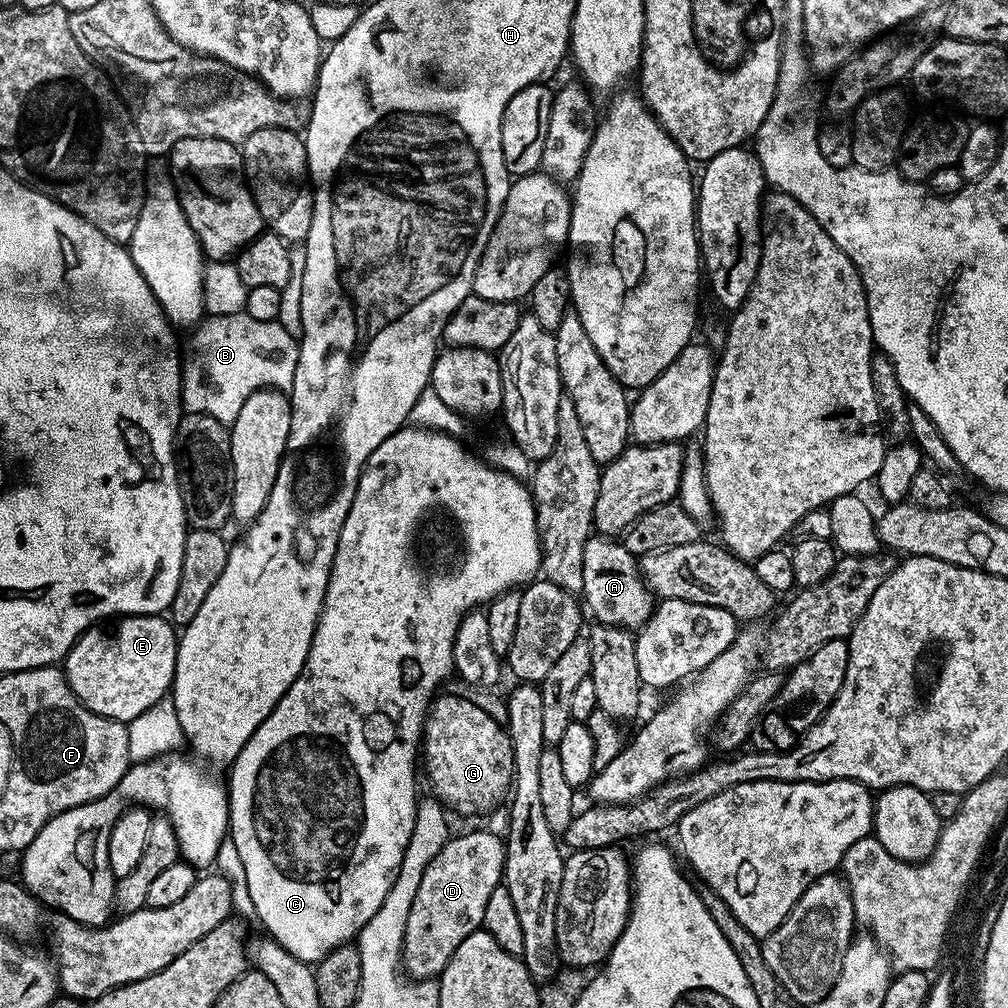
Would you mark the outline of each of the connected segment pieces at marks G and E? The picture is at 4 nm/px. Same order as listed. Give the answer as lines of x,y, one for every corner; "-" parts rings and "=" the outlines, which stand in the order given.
440,694
432,701
424,722
422,764
428,767
431,795
445,809
464,816
480,816
503,805
512,787
512,743
507,727
461,697
=
163,615
126,616
113,628
99,632
99,627
93,626
76,641
67,656
62,661
62,671
72,693
85,704
90,711
111,720
125,722
138,718
142,710
150,710
159,700
169,695
172,679
176,676
176,645
178,632
171,619

